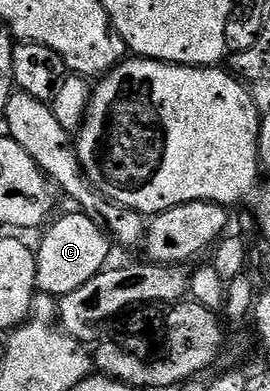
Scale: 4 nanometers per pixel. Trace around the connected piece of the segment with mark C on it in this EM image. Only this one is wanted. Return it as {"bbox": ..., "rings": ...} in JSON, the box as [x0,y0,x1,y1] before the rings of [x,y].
{"bbox":[35,212,113,300],"rings":[[[82,212],[74,213],[57,219],[55,223],[52,221],[42,231],[44,232],[43,239],[40,240],[35,250],[35,263],[37,264],[35,285],[38,293],[40,295],[52,294],[52,299],[55,300],[62,298],[65,294],[77,292],[81,284],[103,273],[108,265],[107,257],[111,254],[111,246],[113,247],[112,239],[106,229],[96,219]]]}

